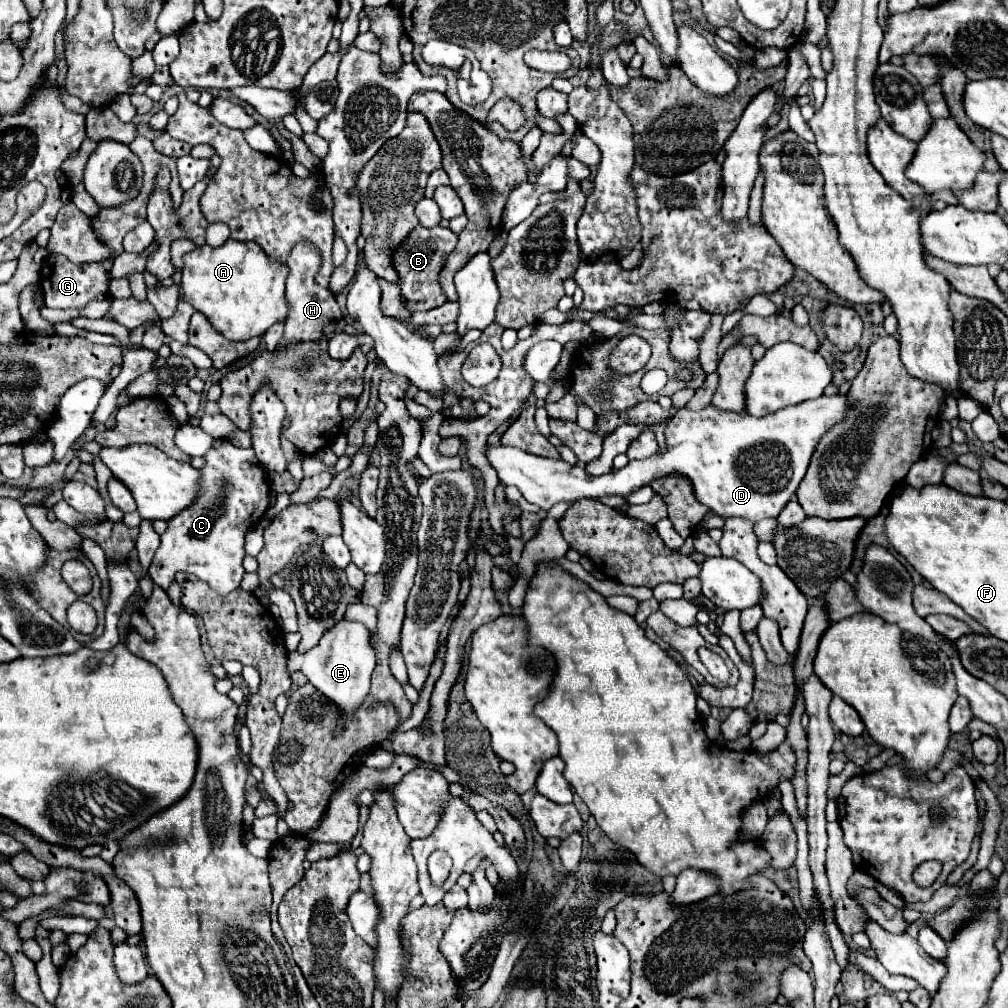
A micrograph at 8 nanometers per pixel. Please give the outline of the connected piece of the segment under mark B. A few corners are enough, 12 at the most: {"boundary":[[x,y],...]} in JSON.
{"boundary":[[417,226],[397,248],[409,310],[445,302],[437,276],[455,248],[449,228]]}

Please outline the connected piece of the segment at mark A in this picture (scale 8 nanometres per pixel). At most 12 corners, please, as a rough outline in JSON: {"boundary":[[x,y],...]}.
{"boundary":[[227,240],[183,256],[179,298],[227,340],[287,316],[287,266]]}

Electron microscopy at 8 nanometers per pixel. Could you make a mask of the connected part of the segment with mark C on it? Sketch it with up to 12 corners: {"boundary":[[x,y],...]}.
{"boundary":[[215,440],[149,576],[191,572],[227,595],[269,506],[253,448]]}

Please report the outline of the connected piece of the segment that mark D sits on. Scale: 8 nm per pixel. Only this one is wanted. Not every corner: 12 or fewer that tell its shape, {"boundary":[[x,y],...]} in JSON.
{"boundary":[[819,396],[763,418],[713,404],[665,452],[603,476],[491,448],[531,504],[629,496],[679,474],[723,520],[777,518],[845,416]]}

